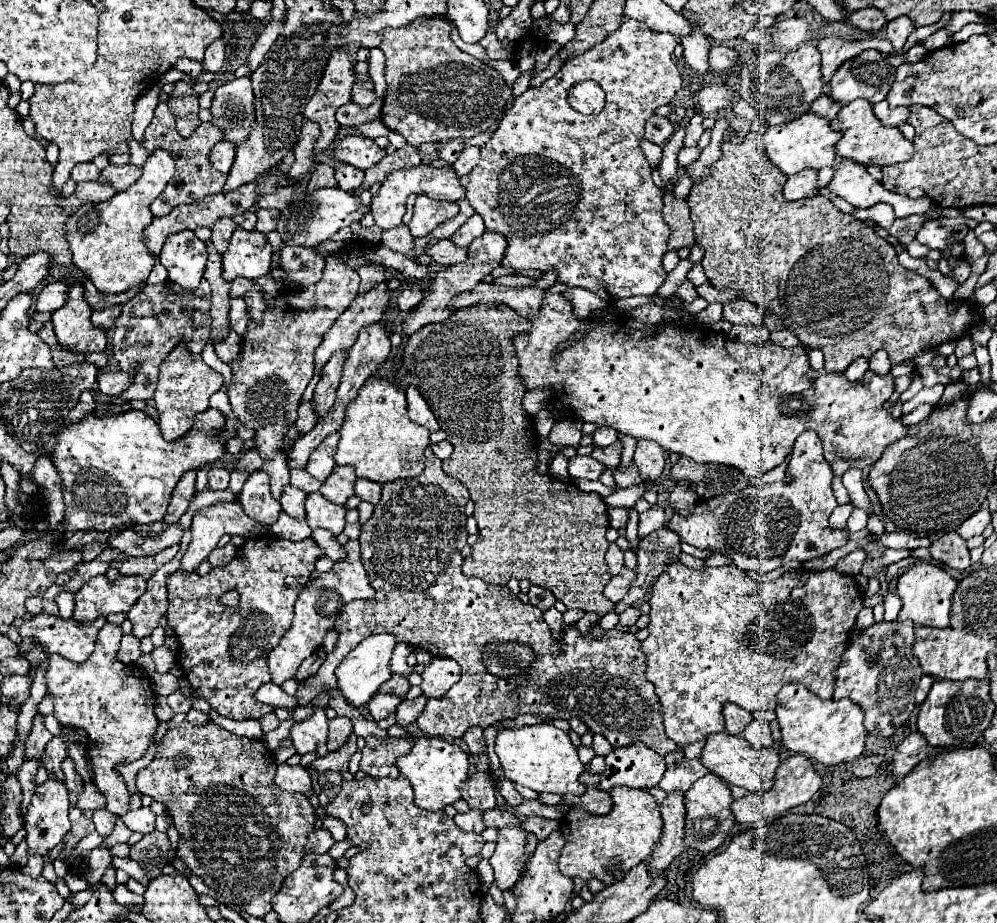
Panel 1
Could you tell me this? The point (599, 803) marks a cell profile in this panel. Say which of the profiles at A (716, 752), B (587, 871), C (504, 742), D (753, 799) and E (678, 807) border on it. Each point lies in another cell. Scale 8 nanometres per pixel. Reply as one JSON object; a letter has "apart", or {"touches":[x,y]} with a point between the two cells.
{"A":"apart","B":{"touches":[594,814]},"C":{"touches":[582,784]},"D":"apart","E":"apart"}

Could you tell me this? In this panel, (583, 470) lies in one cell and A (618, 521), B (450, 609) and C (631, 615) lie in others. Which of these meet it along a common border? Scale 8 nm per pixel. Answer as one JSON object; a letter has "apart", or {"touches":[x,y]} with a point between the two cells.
{"A":"apart","B":"apart","C":"apart"}

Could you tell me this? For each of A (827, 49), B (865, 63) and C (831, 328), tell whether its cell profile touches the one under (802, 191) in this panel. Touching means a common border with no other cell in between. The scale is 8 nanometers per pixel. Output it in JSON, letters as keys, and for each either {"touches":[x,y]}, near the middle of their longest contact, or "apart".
{"A":"apart","B":"apart","C":{"touches":[794,200]}}

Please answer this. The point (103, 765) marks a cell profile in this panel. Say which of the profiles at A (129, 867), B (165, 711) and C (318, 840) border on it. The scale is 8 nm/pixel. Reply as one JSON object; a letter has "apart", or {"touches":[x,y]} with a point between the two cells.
{"A":"apart","B":{"touches":[154,711]},"C":"apart"}

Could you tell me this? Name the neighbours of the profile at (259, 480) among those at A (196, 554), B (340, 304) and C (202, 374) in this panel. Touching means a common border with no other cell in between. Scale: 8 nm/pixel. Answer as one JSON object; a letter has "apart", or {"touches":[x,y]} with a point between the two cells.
{"A":{"touches":[250,516]},"B":{"touches":[269,485]},"C":"apart"}

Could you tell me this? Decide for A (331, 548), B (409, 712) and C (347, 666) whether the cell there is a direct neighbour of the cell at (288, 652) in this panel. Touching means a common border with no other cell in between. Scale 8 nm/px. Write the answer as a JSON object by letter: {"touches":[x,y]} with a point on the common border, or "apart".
{"A":{"touches":[344,557]},"B":"apart","C":"apart"}

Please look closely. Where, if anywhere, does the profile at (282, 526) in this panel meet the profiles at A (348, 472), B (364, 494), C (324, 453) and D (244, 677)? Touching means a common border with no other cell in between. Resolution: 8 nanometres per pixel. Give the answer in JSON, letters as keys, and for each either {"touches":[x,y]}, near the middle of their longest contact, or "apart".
{"A":"apart","B":"apart","C":"apart","D":{"touches":[288,539]}}

